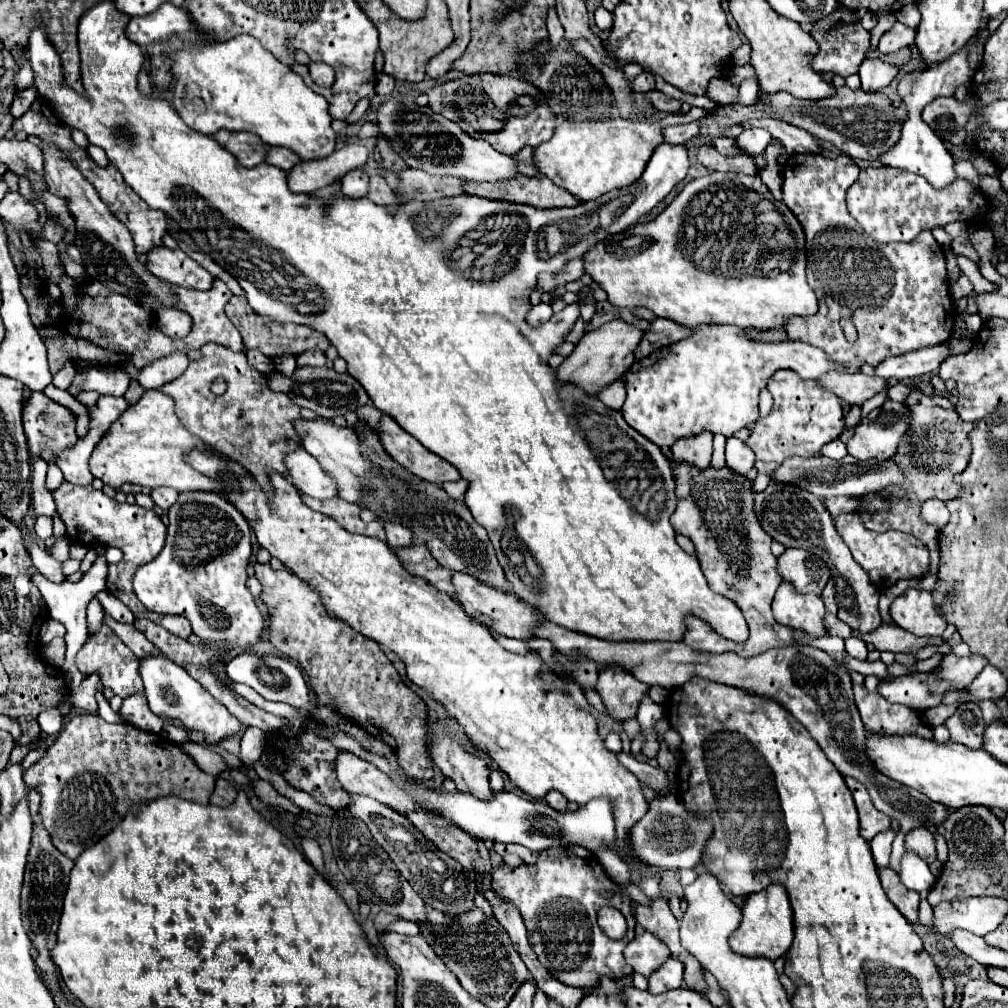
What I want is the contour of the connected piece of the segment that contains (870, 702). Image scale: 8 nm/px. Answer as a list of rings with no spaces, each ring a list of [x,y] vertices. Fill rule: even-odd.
[[[850,672],[856,706],[860,710],[862,722],[870,732],[878,734],[916,734],[922,738],[932,738],[932,728],[920,720],[920,714],[904,704],[886,702],[878,692],[868,692],[864,686],[864,676]]]

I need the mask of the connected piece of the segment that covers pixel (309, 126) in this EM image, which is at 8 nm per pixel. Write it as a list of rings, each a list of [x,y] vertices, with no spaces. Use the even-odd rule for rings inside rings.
[[[176,6],[158,8],[146,16],[134,16],[130,18],[130,24],[126,28],[126,36],[142,48],[156,44],[156,42],[166,44],[172,32],[178,34],[184,42],[184,48],[176,52],[172,60],[174,62],[172,74],[176,82],[172,90],[174,94],[172,104],[176,112],[180,114],[180,118],[184,118],[184,122],[192,126],[196,132],[208,134],[208,136],[216,134],[222,128],[230,132],[252,132],[260,136],[260,140],[268,146],[282,146],[292,152],[298,152],[300,160],[326,158],[336,150],[336,132],[330,126],[332,118],[328,114],[326,98],[312,92],[296,72],[292,72],[288,66],[278,62],[270,52],[266,52],[256,38],[242,34],[228,42],[214,44],[210,40],[204,40],[204,36],[194,28],[190,16],[182,8],[176,8]]]

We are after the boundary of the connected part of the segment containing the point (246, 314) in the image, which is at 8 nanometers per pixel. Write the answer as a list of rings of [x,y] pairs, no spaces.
[[[232,296],[228,306],[226,306],[226,314],[232,320],[232,324],[238,328],[238,332],[244,338],[244,344],[248,350],[258,348],[262,354],[266,354],[268,358],[276,356],[276,354],[284,354],[284,352],[294,352],[294,354],[302,354],[306,350],[312,348],[320,348],[326,350],[330,346],[328,338],[308,326],[298,326],[298,324],[268,324],[268,320],[264,320],[264,316],[256,316],[256,312],[252,312],[252,306],[248,304],[248,300],[244,296]]]

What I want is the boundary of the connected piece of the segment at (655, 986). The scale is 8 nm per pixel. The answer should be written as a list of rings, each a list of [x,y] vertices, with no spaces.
[[[668,958],[656,972],[648,978],[648,992],[652,994],[662,994],[666,990],[674,990],[682,986],[682,974],[684,974],[684,964],[676,962],[674,958]]]

